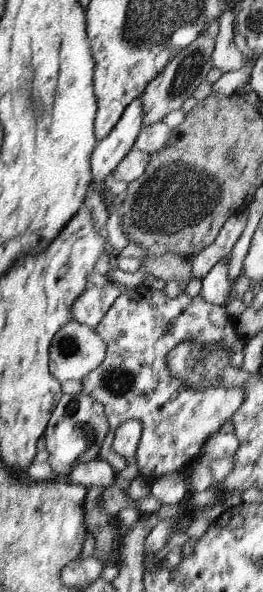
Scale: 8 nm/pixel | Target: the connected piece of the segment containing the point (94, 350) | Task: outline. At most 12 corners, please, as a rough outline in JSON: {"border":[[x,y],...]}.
{"border":[[73,320],[51,348],[61,383],[84,381],[106,362],[106,339]]}

